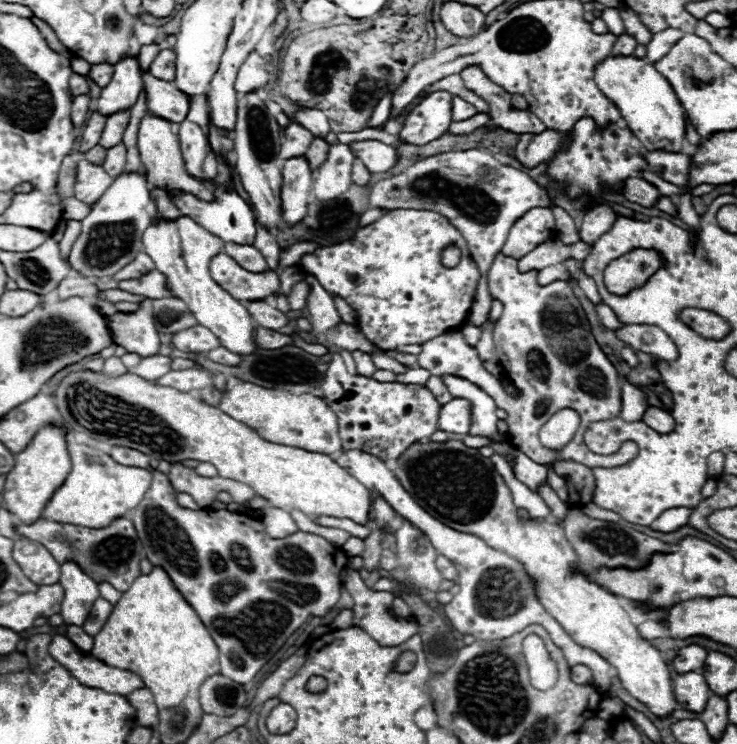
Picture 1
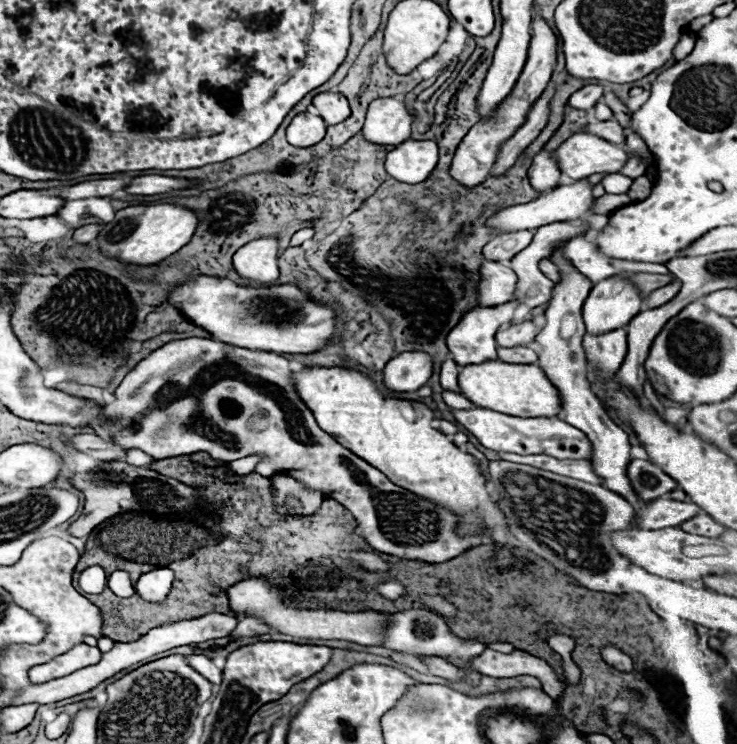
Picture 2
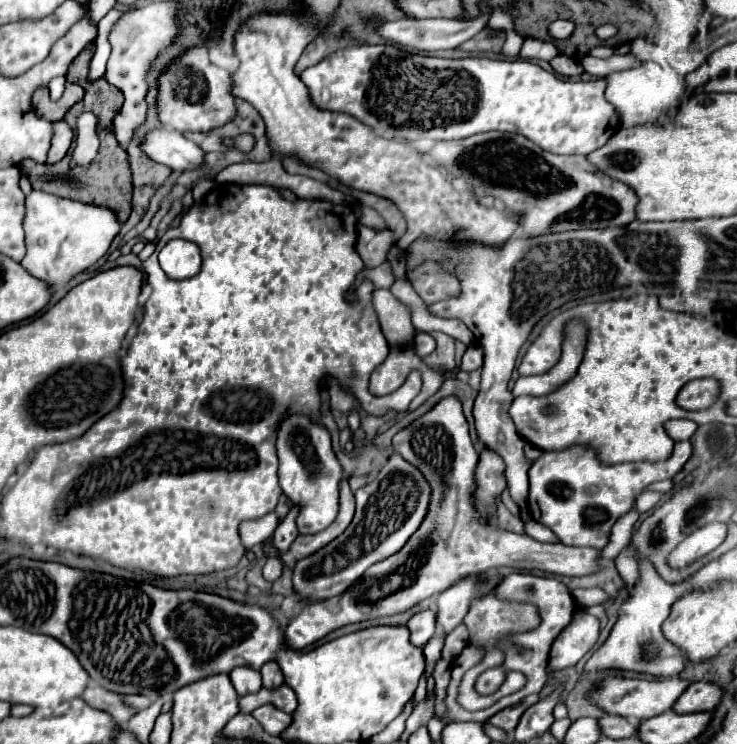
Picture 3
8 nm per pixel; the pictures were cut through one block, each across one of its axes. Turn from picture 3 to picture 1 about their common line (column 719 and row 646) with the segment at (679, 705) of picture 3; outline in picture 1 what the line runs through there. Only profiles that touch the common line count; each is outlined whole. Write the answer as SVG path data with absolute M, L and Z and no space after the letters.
M692 644L692 646L682 648L682 650L676 654L676 658L674 658L672 664L674 664L674 670L676 670L678 674L686 674L686 672L692 672L692 670L696 670L696 668L702 668L706 656L708 656L708 650L706 650L706 648L698 646L698 644Z

